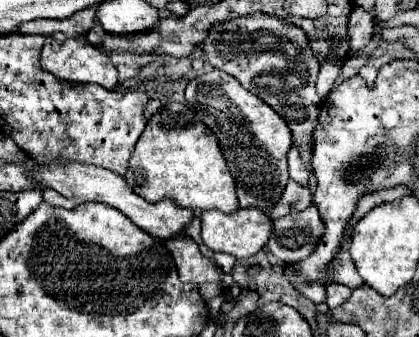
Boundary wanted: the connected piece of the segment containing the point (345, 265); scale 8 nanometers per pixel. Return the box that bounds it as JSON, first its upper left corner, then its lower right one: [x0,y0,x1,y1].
[334,226,364,288]

